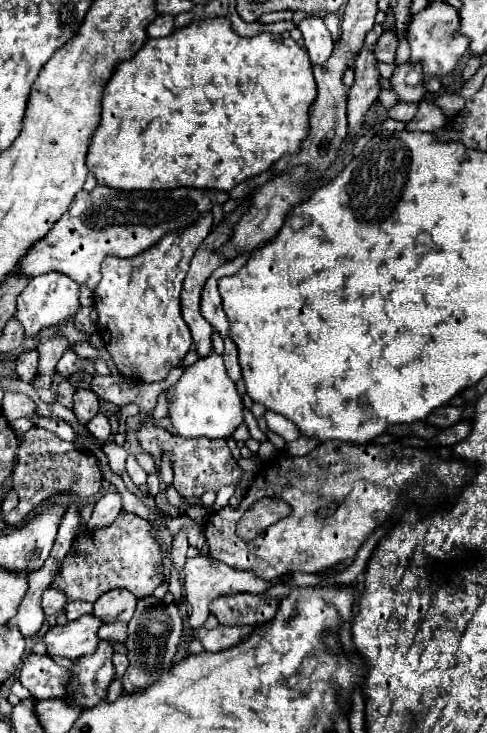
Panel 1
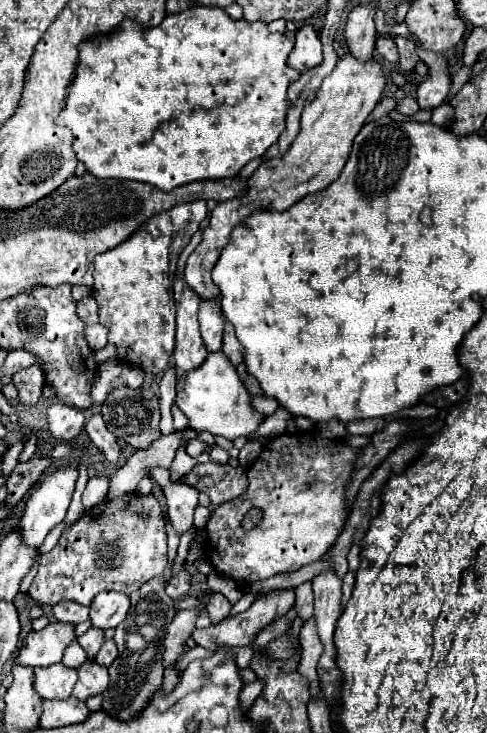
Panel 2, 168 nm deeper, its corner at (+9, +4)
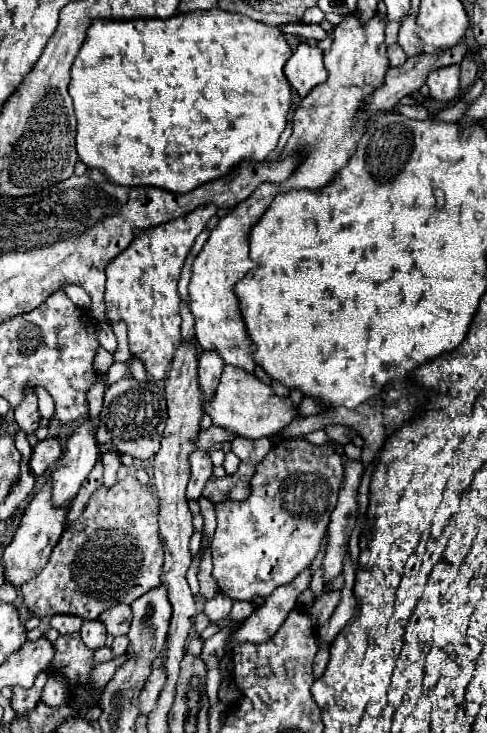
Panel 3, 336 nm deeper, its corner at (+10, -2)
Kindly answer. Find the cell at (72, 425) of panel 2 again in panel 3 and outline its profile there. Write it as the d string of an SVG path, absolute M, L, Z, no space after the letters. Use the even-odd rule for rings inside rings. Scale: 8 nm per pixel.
M48 437L44 441L40 441L34 451L32 451L32 459L30 459L30 467L34 471L34 475L42 475L50 465L54 465L62 455L62 443L60 437Z

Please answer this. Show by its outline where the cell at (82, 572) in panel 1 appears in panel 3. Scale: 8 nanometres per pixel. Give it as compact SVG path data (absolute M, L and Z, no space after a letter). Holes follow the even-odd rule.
M126 477L114 487L100 487L92 493L80 519L62 533L42 573L22 585L20 591L26 607L40 619L60 613L78 615L82 619L98 619L106 607L112 607L114 603L130 605L146 591L162 585L162 565L164 551L158 535L158 501L154 499L154 491L140 485L136 477Z

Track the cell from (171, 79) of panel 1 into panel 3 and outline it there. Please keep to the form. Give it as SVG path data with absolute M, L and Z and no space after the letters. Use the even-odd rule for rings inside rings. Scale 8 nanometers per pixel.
M210 9L210 11L192 11L184 15L174 15L170 19L132 19L130 23L114 23L108 19L98 19L90 25L90 31L86 35L86 41L80 49L80 53L74 59L72 67L72 81L70 81L70 95L74 99L74 111L78 119L78 133L76 133L76 151L80 155L80 161L88 169L98 169L104 173L112 183L116 185L150 185L158 189L166 189L170 193L186 193L194 187L226 177L234 167L238 167L242 161L262 163L270 151L278 145L278 139L282 131L286 129L286 117L292 103L292 85L284 77L284 65L290 59L292 49L286 43L286 37L278 27L270 27L264 23L258 23L254 19L248 19L238 13L228 13L222 9Z

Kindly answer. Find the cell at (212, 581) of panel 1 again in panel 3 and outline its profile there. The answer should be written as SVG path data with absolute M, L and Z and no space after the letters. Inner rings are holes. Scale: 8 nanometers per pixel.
M156 667L152 669L152 675L148 677L142 693L140 693L140 703L142 703L142 713L150 713L156 707L158 695L162 691L162 685L166 685L166 669Z

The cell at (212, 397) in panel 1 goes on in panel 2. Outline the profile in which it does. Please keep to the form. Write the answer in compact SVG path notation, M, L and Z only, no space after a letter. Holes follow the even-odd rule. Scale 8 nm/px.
M219 351L209 353L199 369L185 375L175 403L187 415L191 429L209 431L213 435L235 439L253 435L257 427L265 421L265 415L251 405L251 399L253 397L247 391L241 377L237 375L235 365L231 365L231 361L227 361L227 357L223 357L223 353Z

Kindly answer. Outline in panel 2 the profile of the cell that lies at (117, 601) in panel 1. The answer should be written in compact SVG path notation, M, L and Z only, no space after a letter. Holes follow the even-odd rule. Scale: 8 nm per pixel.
M103 591L91 603L91 623L101 629L117 627L129 611L129 597L125 593Z

